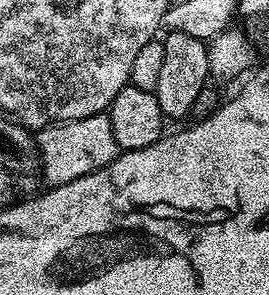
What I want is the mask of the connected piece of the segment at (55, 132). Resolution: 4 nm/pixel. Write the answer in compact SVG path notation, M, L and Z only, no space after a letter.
M103 112L91 118L69 120L65 124L52 124L40 129L35 139L37 154L41 157L41 176L44 183L49 186L75 182L75 178L83 178L107 166L119 155L111 122L108 115Z

